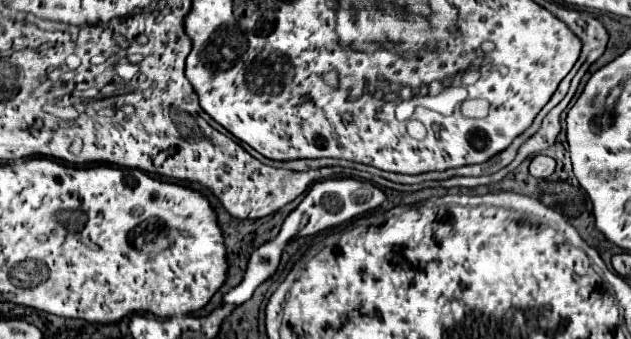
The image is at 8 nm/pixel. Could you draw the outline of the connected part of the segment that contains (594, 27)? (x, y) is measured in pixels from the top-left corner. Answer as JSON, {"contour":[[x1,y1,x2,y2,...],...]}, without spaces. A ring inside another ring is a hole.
{"contour":[[589,17,587,29,585,29,585,47,589,49,587,61,597,61,603,55,607,41,609,41,609,35,607,35,605,27,595,17]]}

